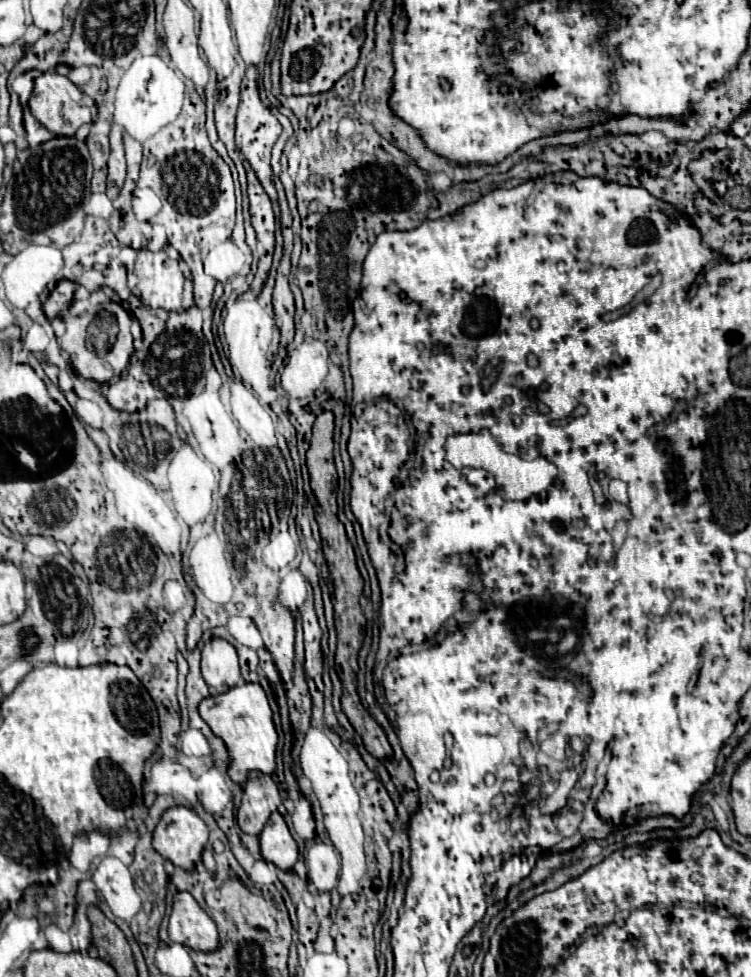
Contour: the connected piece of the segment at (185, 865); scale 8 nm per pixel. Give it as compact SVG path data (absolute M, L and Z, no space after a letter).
M173 806L165 810L153 832L153 848L183 870L195 868L207 844L209 830L193 808Z

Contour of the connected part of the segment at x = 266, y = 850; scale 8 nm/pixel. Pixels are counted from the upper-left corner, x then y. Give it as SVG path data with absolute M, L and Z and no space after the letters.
M273 812L269 816L269 822L259 834L261 844L261 856L265 862L275 864L281 870L291 870L299 858L297 842L293 840L283 816L279 812Z

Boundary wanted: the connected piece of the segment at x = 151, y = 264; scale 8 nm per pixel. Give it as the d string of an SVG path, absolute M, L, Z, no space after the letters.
M139 250L133 274L139 278L141 302L153 310L163 308L167 312L181 310L183 300L183 274L177 260L171 260L165 252Z

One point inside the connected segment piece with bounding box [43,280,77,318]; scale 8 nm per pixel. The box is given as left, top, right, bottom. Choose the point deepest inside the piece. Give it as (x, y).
(63, 294)

